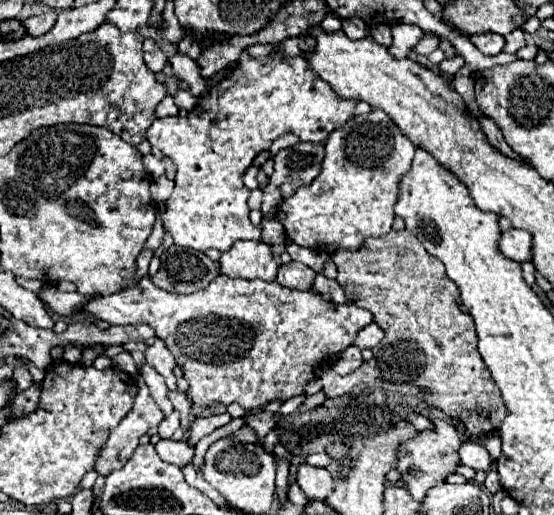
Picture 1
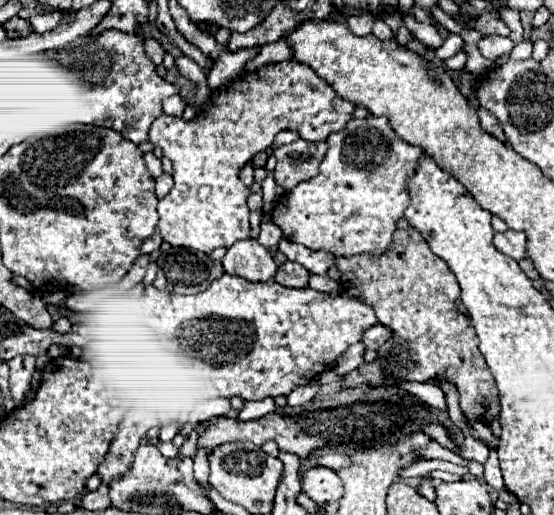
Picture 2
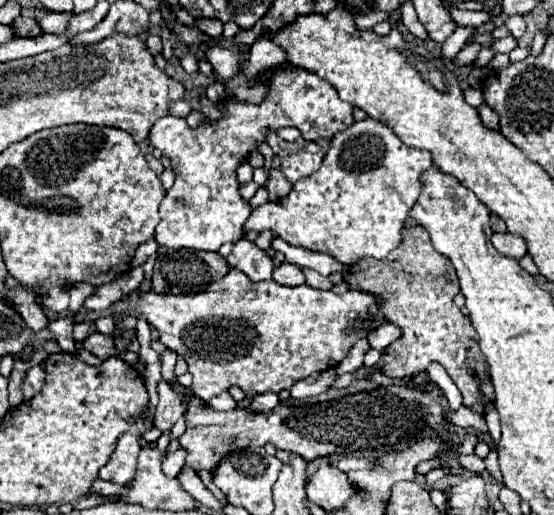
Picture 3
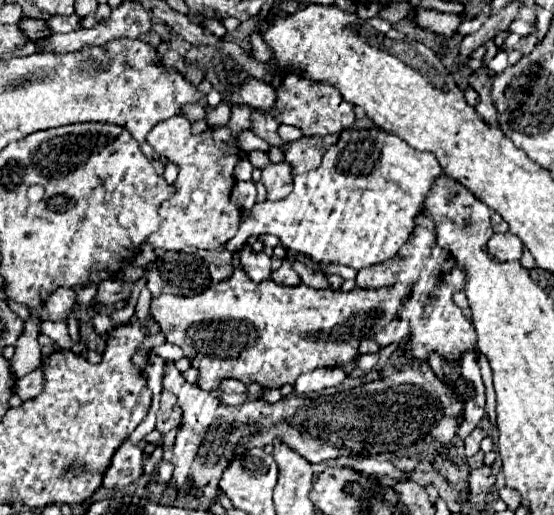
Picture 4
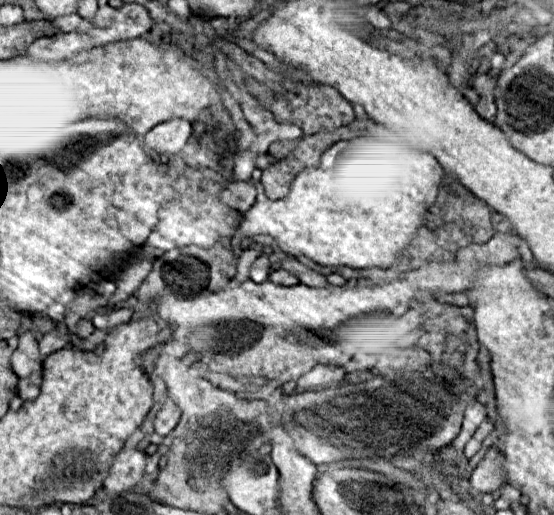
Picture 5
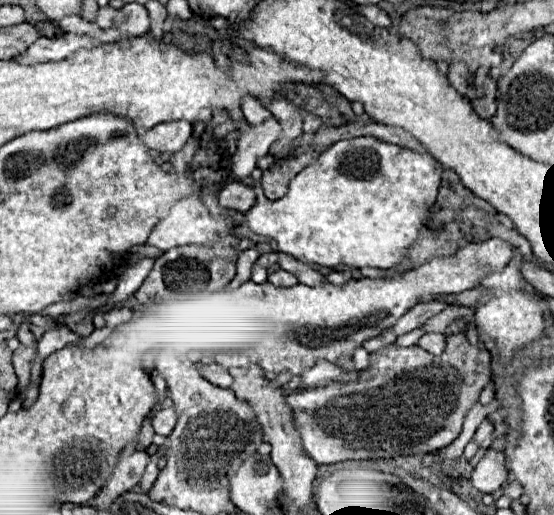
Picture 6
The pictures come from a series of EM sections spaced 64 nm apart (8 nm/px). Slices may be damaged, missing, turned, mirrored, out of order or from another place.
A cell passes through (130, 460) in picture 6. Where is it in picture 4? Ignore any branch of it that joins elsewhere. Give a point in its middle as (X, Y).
(126, 469)

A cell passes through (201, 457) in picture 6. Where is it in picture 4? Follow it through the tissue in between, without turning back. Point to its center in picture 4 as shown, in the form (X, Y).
(382, 417)

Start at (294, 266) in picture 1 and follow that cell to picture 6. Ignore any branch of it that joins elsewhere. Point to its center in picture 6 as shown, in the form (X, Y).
(280, 279)

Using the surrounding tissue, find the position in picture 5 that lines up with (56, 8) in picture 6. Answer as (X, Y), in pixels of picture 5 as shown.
(56, 8)

